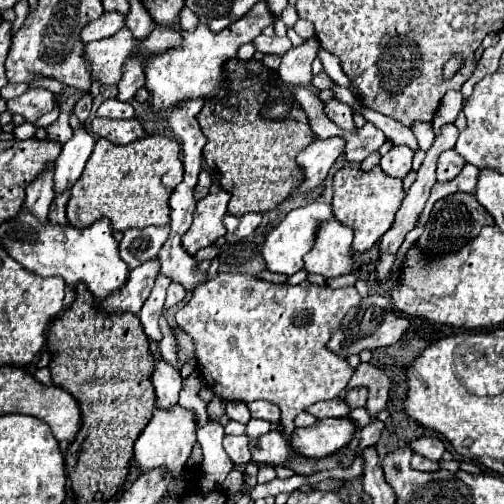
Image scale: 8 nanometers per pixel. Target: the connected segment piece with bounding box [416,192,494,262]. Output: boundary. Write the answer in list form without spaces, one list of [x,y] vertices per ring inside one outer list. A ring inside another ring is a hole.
[[[458,192],[458,194],[452,194],[452,196],[442,198],[442,200],[438,200],[434,204],[432,214],[430,214],[430,220],[426,222],[426,228],[424,228],[422,236],[420,236],[420,240],[416,242],[416,248],[430,262],[430,260],[434,260],[438,256],[446,256],[446,254],[458,252],[468,242],[472,242],[480,234],[480,230],[484,226],[492,226],[492,224],[494,224],[492,216],[478,204],[478,200],[472,194]]]

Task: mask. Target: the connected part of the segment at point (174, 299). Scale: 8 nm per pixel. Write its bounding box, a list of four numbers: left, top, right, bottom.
[164,282,184,308]

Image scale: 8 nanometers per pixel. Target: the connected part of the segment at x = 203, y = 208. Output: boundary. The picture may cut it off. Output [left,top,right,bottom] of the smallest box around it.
[182,190,230,254]

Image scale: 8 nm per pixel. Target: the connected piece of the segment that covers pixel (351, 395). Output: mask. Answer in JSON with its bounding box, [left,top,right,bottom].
[346,386,368,408]

